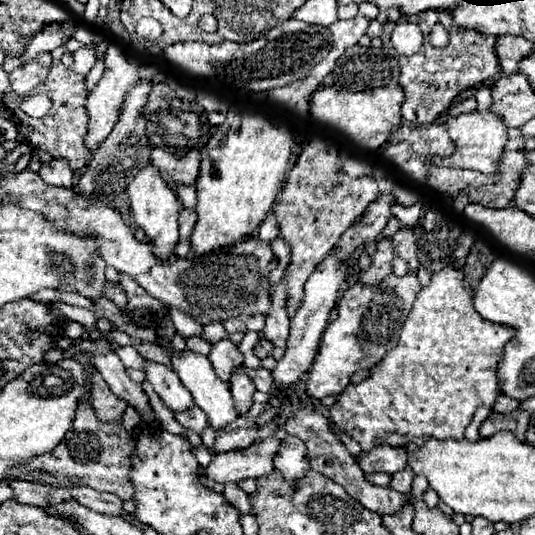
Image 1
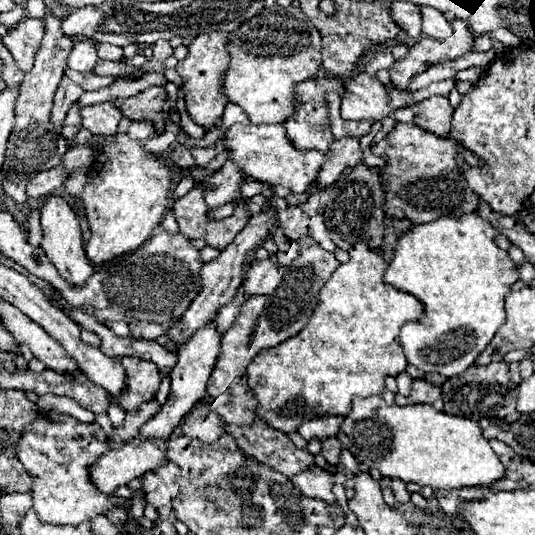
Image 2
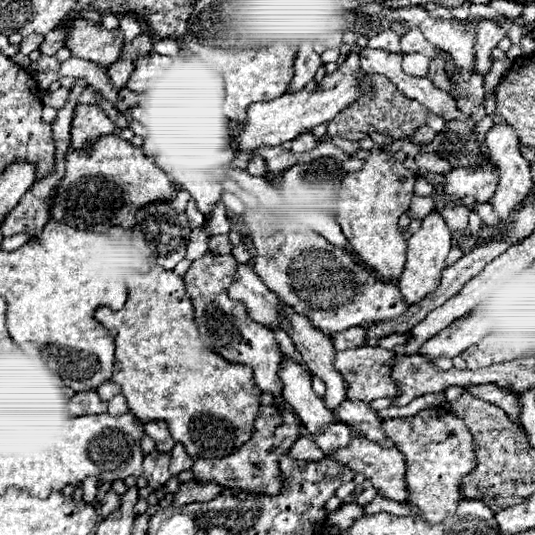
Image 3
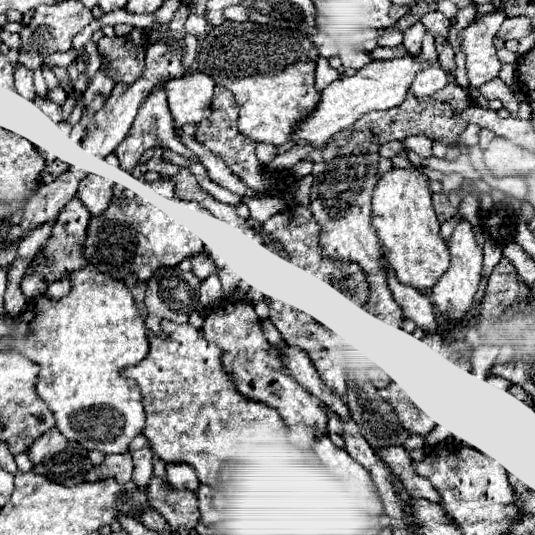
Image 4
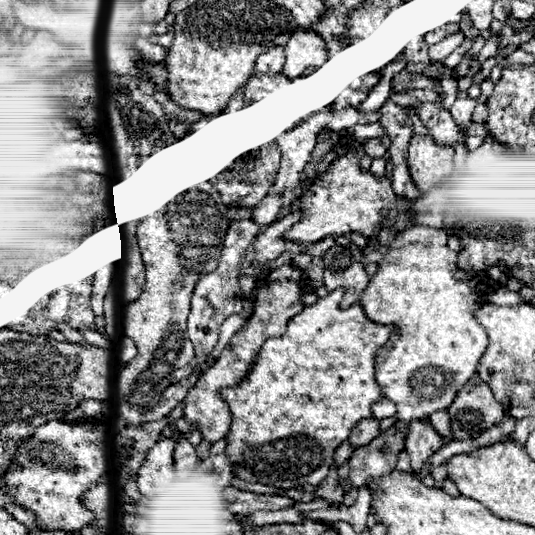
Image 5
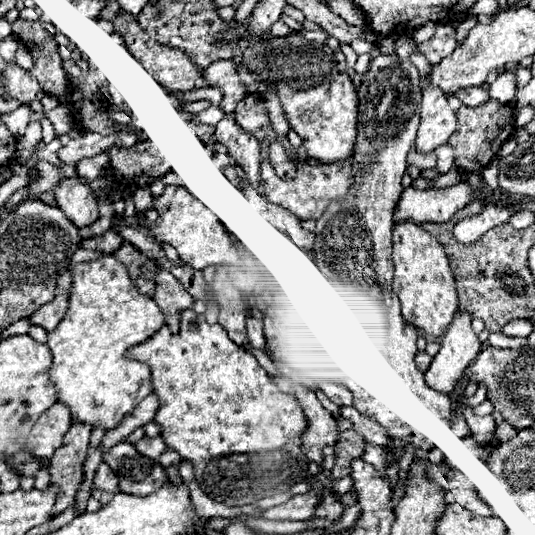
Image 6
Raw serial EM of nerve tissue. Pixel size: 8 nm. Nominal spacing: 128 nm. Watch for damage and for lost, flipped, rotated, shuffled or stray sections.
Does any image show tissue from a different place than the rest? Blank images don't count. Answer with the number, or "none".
none

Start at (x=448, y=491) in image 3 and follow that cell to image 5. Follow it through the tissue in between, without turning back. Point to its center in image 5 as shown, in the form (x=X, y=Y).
(x=57, y=463)

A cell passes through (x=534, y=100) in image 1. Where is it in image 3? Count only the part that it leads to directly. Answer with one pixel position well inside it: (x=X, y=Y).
(x=88, y=42)

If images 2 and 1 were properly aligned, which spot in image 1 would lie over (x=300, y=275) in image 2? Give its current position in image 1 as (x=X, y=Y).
(x=374, y=310)

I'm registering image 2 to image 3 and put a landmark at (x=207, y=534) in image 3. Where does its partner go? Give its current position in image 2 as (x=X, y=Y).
(x=282, y=517)

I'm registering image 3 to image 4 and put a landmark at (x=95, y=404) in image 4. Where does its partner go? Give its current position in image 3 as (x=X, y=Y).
(x=78, y=349)

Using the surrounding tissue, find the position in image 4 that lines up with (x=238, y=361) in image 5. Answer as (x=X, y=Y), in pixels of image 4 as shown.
(x=286, y=388)

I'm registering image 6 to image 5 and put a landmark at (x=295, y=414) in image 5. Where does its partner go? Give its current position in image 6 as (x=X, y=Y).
(x=224, y=428)

